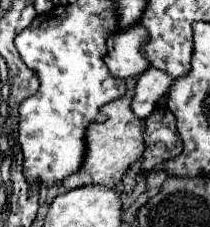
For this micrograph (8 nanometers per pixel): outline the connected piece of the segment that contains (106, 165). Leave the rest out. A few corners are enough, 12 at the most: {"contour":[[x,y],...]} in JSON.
{"contour":[[125,94],[91,122],[81,168],[61,190],[113,188],[143,154],[143,122]]}

